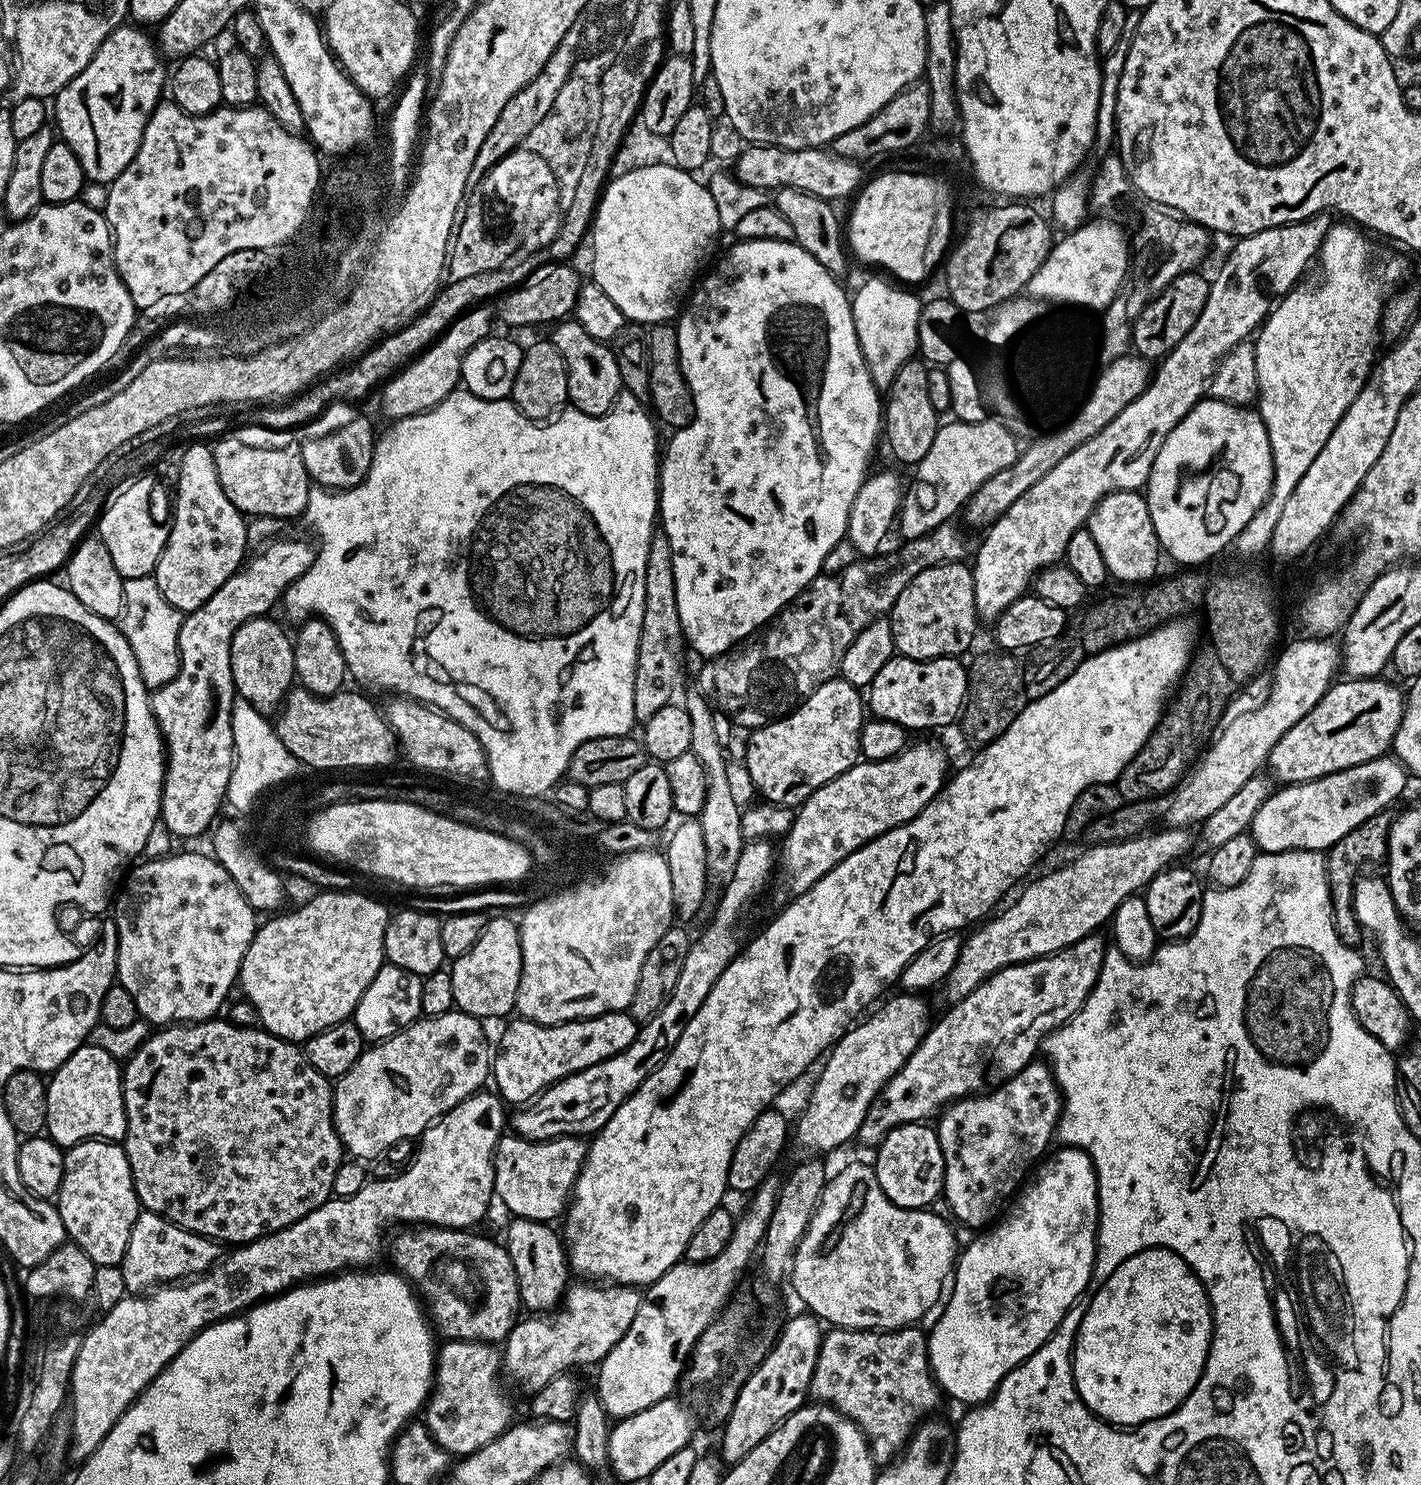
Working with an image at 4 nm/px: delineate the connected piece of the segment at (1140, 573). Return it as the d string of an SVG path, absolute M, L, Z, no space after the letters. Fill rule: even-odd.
M1139 491L1115 492L1103 496L1086 527L1090 534L1094 534L1098 550L1102 550L1102 558L1106 558L1108 575L1113 581L1148 582L1155 577L1152 575L1160 564L1162 549L1160 540L1156 537L1154 522L1150 518L1148 501Z

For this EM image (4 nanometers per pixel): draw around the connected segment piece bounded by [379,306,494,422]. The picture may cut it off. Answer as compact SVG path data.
M488 306L468 309L442 333L440 339L434 341L425 352L421 352L416 359L387 381L379 396L381 395L380 404L384 407L385 414L389 416L389 421L395 422L424 412L427 408L438 406L449 394L457 391L458 385L461 383L462 362L466 358L466 354L470 354L470 350L474 350L474 346L478 346L478 342L493 335L492 320L494 324L494 312L493 309L491 312Z

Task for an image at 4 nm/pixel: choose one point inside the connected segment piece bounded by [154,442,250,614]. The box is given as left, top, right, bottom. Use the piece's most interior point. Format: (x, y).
(206, 541)

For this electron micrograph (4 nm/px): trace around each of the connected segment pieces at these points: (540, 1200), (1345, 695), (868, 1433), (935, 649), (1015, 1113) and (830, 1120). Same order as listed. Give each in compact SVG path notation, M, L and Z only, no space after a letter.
M505 1134L496 1143L494 1162L494 1196L521 1220L556 1222L565 1215L572 1188L584 1164L588 1144L578 1136L563 1136L557 1140L524 1140L515 1134Z
M1344 678L1333 683L1314 710L1278 738L1278 744L1268 755L1267 771L1277 781L1280 779L1281 785L1304 784L1378 759L1392 747L1394 734L1402 722L1405 699L1405 693L1387 684L1384 678Z
M909 1326L907 1328L897 1328L895 1330L873 1330L863 1332L862 1330L854 1330L853 1328L832 1328L824 1332L824 1340L820 1344L818 1350L818 1358L814 1366L814 1374L812 1375L812 1386L810 1396L813 1401L821 1404L828 1404L834 1410L838 1410L847 1420L854 1421L865 1438L868 1440L868 1446L872 1449L872 1459L876 1462L888 1462L893 1459L907 1444L909 1436L912 1435L914 1429L939 1406L942 1401L942 1393L936 1383L936 1377L932 1374L932 1367L928 1361L928 1338L922 1331L919 1332L919 1327Z
M945 562L921 567L916 577L904 586L892 603L890 619L896 652L899 655L915 660L936 660L939 656L963 657L963 652L971 646L972 639L976 636L976 624L978 625L971 567L964 562Z
M1047 1063L1027 1064L1022 1071L1007 1077L1003 1082L1005 1084L994 1089L989 1096L976 1094L947 1105L939 1113L940 1124L935 1125L944 1159L942 1196L945 1201L948 1199L949 1210L968 1228L983 1229L1005 1211L1006 1205L1017 1195L1030 1169L1049 1151L1048 1143L1054 1140L1058 1132L1062 1097L1056 1086L1056 1077L1052 1075L1051 1067Z
M920 994L899 995L889 995L887 997L889 1000L885 999L879 1005L881 1008L873 1016L865 1015L859 1022L853 1023L852 1027L845 1032L844 1037L836 1041L827 1053L823 1061L824 1069L821 1070L820 1077L817 1078L816 1085L813 1086L812 1093L808 1096L808 1105L805 1106L800 1121L797 1124L795 1121L794 1124L794 1140L797 1140L802 1147L809 1148L812 1151L809 1153L832 1152L835 1148L842 1147L851 1136L853 1139L860 1131L868 1108L876 1103L880 1093L890 1082L890 1078L894 1078L894 1074L902 1070L910 1054L914 1054L914 1050L924 1041L924 1035L930 1027L928 1004L924 1001L925 997Z

